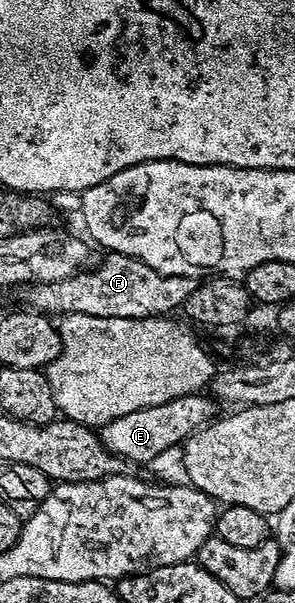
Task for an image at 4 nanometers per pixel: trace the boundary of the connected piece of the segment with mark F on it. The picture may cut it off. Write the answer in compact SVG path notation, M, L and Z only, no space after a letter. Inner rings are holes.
M107 252L106 258L81 273L74 273L56 283L24 285L17 290L18 297L27 310L47 315L79 313L93 317L165 317L173 309L181 310L188 295L196 291L199 278L188 275L164 275L140 259ZM95 268L95 269L94 269Z

